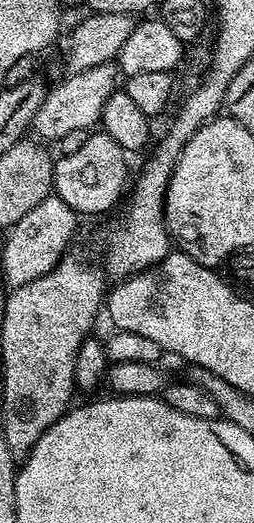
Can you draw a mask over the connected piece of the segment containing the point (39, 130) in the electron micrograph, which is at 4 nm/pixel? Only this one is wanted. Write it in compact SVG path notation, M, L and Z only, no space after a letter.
M113 62L91 66L87 70L66 77L58 88L50 87L46 91L43 106L39 106L35 114L31 132L38 141L60 142L63 134L71 134L71 130L92 129L100 121L103 106L107 106L107 98L111 98L111 94L119 88L119 69Z

